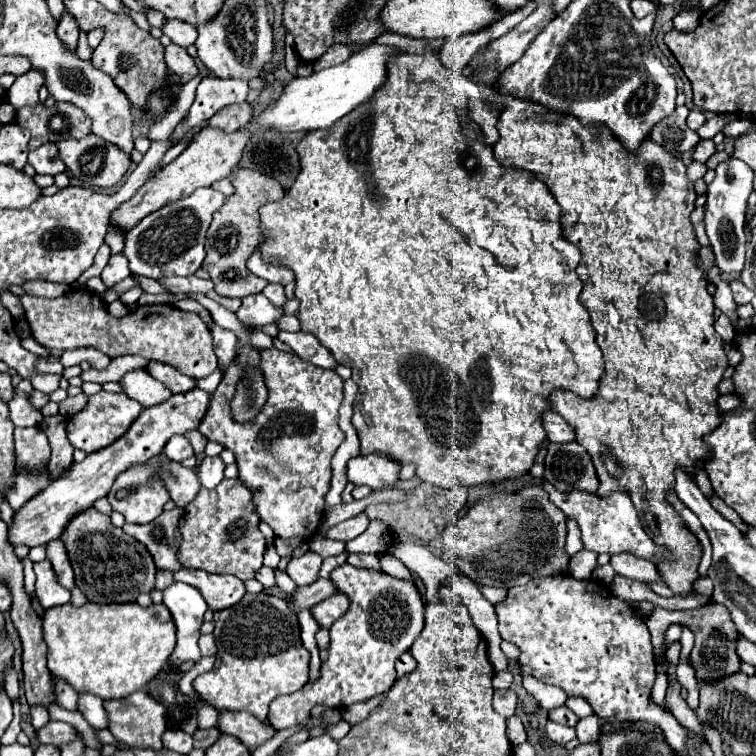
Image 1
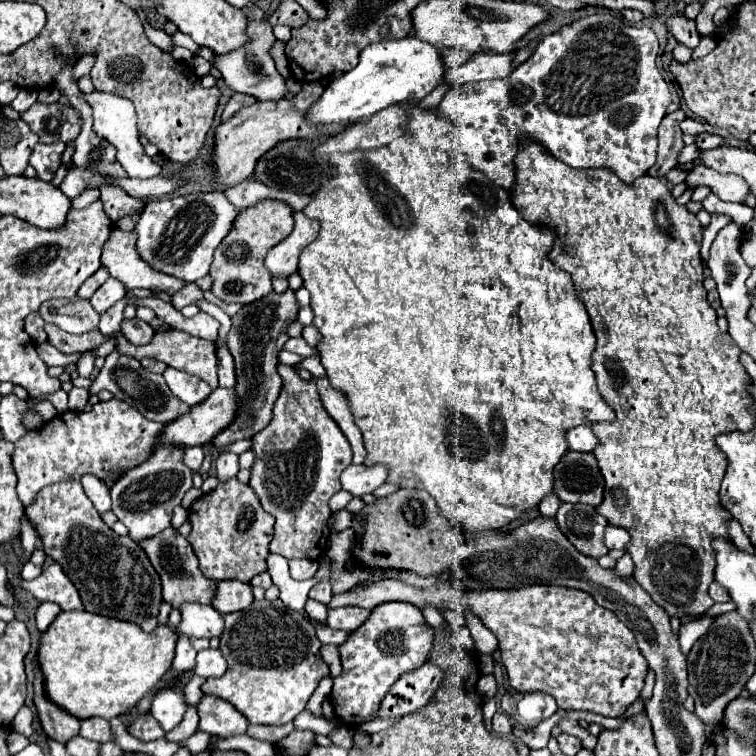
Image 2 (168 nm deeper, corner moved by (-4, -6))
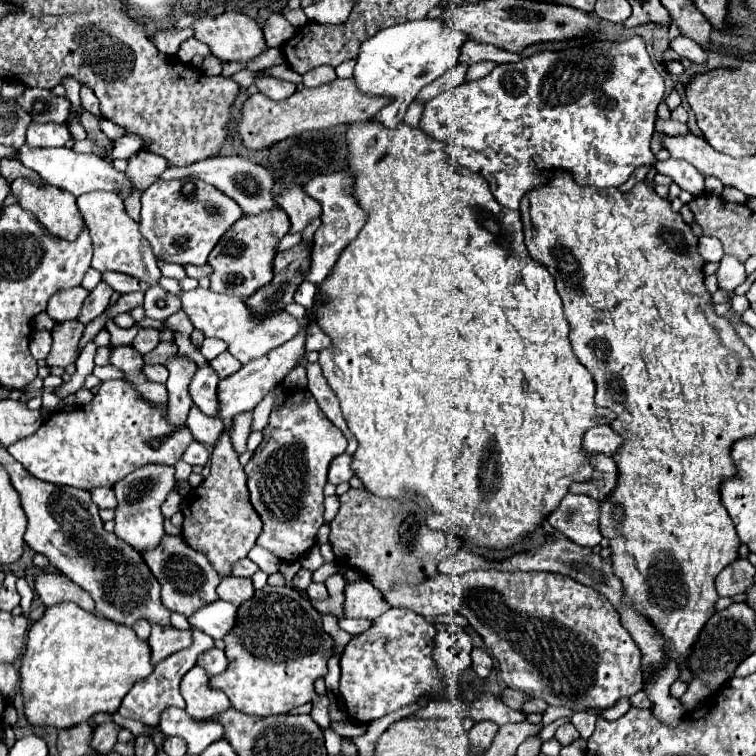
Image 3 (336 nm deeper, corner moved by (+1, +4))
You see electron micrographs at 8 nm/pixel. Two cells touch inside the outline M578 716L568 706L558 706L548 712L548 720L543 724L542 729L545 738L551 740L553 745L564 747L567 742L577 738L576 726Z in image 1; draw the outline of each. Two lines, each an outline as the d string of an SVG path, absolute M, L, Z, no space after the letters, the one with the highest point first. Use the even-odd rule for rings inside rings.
M558 706L556 708L552 708L548 712L548 719L556 722L557 724L563 724L564 726L571 726L571 728L575 728L578 724L578 716L568 708L568 706Z
M548 719L542 726L545 738L551 740L553 745L564 747L567 742L577 738L575 728L571 726L564 726L563 724L557 724L556 722Z

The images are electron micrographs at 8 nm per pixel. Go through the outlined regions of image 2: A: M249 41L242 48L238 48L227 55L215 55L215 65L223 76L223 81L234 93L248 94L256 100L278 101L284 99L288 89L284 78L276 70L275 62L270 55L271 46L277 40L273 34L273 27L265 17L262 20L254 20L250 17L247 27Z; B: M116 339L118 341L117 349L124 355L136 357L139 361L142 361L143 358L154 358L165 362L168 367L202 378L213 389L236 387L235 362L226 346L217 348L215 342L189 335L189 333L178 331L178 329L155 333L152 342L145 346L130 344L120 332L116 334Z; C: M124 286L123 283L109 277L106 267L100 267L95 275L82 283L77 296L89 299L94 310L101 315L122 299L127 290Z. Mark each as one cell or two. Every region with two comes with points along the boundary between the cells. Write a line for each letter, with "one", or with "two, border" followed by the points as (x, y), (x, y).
A: one
B: two, border (218, 348), (216, 350), (216, 374), (219, 386)
C: two, border (108, 276), (99, 288), (89, 299)

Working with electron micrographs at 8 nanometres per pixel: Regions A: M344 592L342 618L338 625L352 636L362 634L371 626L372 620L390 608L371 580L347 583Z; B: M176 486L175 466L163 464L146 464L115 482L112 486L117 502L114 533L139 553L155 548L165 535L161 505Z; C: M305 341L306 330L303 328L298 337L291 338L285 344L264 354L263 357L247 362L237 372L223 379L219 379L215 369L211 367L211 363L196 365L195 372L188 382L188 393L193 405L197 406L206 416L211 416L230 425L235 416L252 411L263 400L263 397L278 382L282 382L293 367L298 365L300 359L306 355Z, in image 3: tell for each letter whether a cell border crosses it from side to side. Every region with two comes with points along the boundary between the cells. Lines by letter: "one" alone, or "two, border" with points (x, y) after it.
A: two, border (342, 617), (357, 618), (371, 620)
B: one
C: two, border (219, 379), (215, 386), (216, 408), (211, 416)

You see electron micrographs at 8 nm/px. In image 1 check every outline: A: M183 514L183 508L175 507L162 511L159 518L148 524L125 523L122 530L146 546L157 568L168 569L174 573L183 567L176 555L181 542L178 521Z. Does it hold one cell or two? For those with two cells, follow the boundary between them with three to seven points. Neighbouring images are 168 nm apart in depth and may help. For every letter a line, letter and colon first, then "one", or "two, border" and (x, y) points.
A: one

